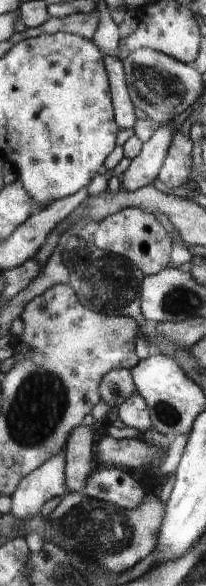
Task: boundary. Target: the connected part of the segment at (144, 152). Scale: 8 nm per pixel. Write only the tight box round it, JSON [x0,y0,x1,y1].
[115,123,178,191]

